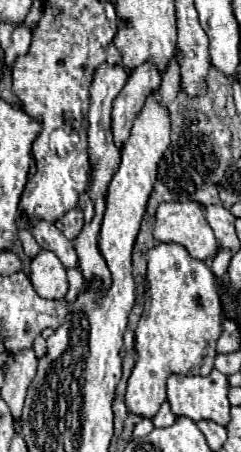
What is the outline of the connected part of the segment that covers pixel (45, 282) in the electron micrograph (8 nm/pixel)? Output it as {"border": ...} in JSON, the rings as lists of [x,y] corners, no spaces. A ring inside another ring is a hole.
{"border":[[[42,250],[30,266],[30,282],[38,296],[60,300],[68,292],[68,280],[66,280],[66,268],[56,258],[54,252]]]}

